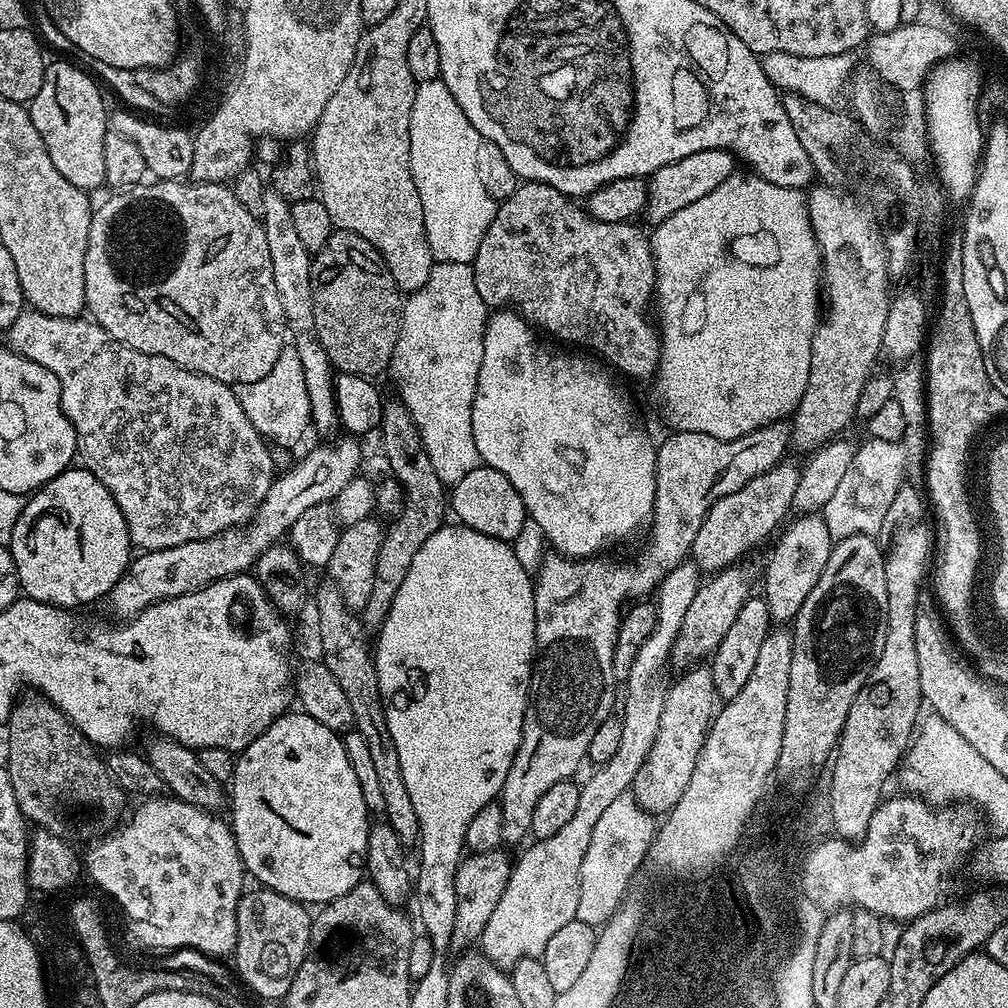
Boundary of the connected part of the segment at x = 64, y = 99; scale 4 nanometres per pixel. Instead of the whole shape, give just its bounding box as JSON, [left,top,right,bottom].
[30,60,110,194]

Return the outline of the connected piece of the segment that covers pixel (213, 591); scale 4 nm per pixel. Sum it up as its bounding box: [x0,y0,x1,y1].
[148,574,294,754]

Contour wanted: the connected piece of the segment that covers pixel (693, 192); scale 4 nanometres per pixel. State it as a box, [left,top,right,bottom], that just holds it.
[643,148,738,226]

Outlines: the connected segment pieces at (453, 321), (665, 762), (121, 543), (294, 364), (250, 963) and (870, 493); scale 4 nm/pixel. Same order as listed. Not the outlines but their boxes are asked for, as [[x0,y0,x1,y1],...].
[[390,262,490,486],[630,666,718,814],[10,466,134,610],[234,348,312,445],[236,886,312,1001],[822,437,906,540]]

